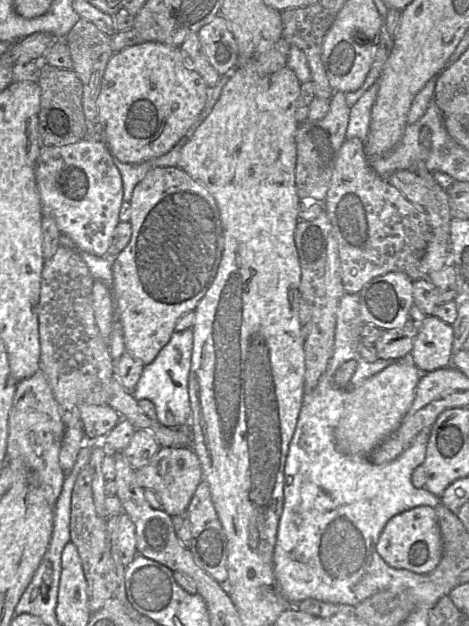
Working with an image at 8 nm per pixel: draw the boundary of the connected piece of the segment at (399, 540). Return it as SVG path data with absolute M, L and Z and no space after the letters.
M417 506L394 515L382 530L376 545L384 561L396 569L428 574L442 558L442 537L435 509Z

